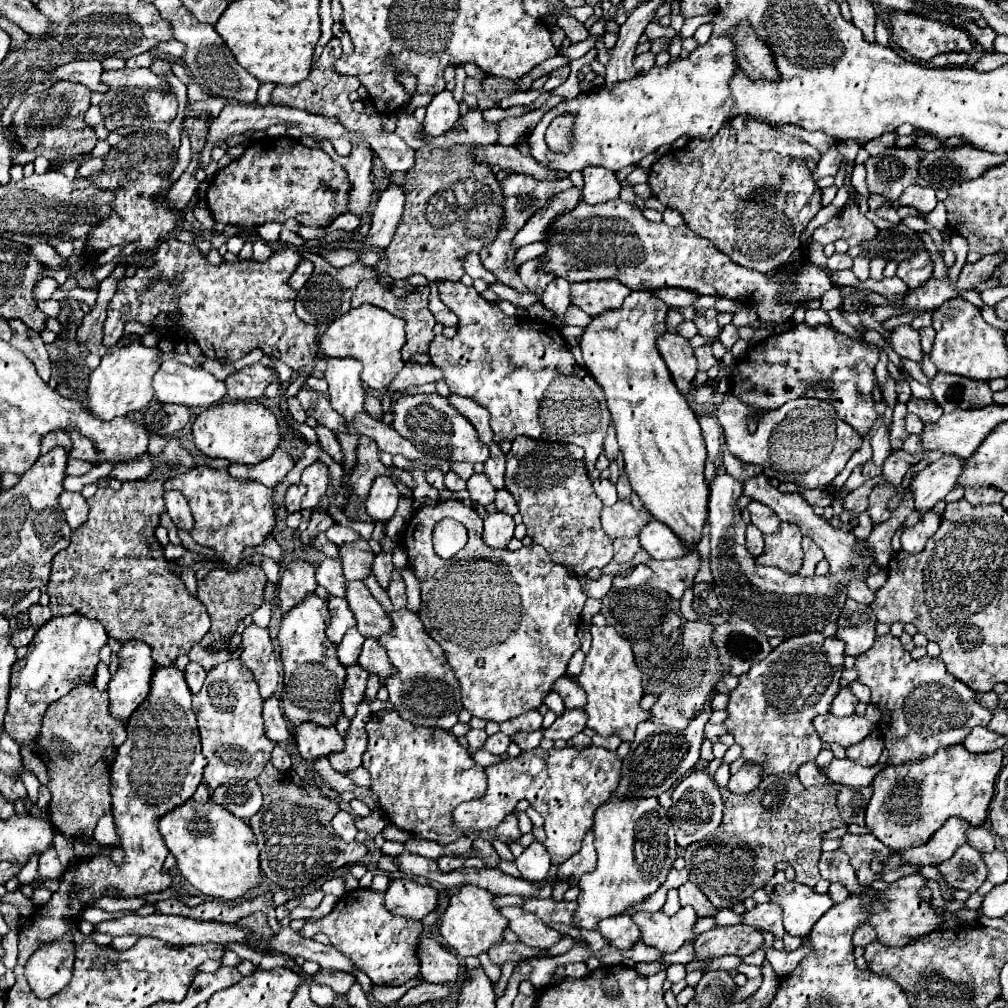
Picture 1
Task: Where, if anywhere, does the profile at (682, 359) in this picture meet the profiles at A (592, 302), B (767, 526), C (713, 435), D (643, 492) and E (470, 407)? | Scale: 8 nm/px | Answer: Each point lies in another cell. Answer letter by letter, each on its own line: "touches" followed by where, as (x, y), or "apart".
A: apart
B: apart
C: apart
D: touches (667, 368)
E: apart

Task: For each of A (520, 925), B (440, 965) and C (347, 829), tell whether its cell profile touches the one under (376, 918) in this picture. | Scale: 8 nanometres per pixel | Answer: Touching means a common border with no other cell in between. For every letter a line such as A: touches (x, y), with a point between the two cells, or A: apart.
A: apart
B: touches (416, 952)
C: apart

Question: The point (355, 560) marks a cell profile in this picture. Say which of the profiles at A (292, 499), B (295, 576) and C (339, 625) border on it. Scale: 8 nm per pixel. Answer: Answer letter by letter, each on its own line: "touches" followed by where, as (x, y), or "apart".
A: apart
B: apart
C: apart

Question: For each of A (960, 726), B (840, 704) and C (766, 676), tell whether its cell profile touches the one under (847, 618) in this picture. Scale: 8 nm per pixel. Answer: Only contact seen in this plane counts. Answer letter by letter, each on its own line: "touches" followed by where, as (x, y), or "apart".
A: touches (868, 648)
B: apart
C: touches (843, 642)

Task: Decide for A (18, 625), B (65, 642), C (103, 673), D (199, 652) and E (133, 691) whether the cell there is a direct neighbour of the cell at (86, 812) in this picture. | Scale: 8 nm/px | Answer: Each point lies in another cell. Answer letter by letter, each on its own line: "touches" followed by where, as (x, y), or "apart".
A: apart
B: touches (46, 710)
C: touches (98, 689)
D: apart
E: touches (108, 710)

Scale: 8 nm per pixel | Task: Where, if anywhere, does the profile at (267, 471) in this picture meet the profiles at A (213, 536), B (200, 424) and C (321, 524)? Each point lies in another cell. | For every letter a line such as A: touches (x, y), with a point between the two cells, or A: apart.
A: touches (247, 481)
B: touches (256, 462)
C: apart

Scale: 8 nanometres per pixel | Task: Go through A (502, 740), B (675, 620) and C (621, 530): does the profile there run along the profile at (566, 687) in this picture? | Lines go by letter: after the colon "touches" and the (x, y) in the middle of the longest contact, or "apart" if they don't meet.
A: apart
B: apart
C: apart

